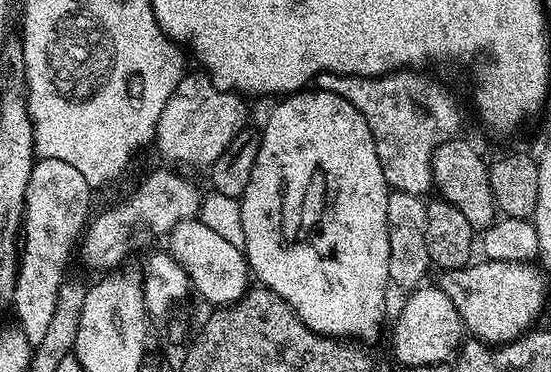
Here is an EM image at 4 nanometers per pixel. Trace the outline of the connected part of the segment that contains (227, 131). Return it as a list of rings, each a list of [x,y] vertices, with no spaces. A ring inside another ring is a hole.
[[[187,72],[182,75],[176,92],[168,104],[164,104],[164,112],[160,112],[160,120],[153,136],[153,141],[158,142],[158,150],[166,161],[163,163],[187,171],[205,171],[218,159],[220,152],[232,144],[235,136],[248,126],[247,99],[232,90],[216,89],[205,72],[197,73]]]

